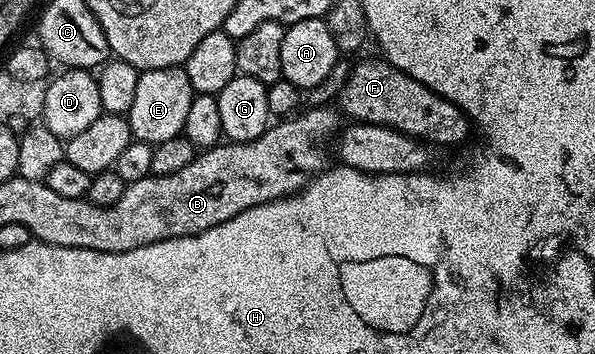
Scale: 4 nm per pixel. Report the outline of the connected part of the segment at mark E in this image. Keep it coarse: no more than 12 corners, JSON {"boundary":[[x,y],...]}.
{"boundary":[[184,68],[139,72],[133,140],[182,136],[194,96]]}

